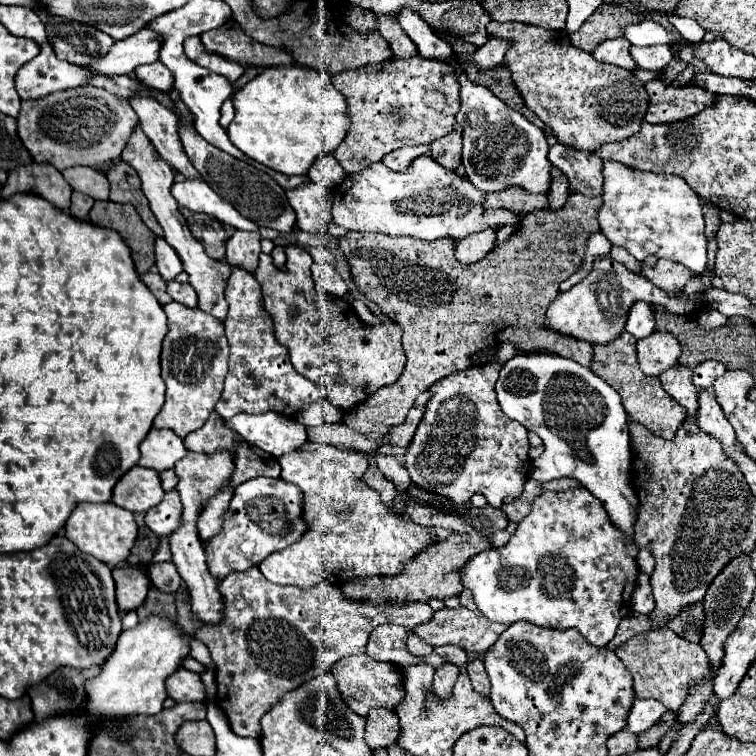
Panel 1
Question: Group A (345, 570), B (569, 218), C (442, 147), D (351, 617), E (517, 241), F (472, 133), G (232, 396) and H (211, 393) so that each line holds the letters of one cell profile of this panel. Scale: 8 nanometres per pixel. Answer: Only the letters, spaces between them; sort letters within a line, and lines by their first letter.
A
B E
C
D
F
G
H

